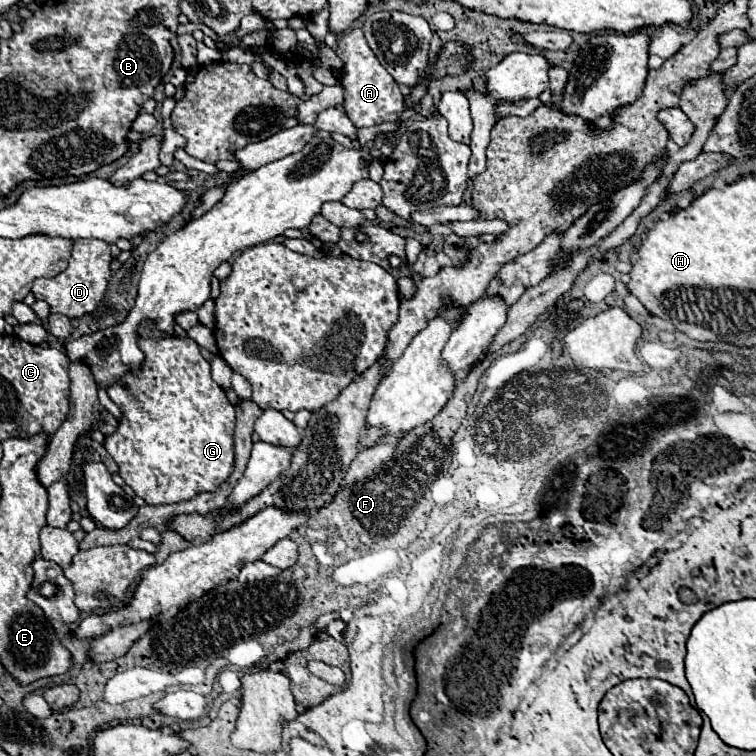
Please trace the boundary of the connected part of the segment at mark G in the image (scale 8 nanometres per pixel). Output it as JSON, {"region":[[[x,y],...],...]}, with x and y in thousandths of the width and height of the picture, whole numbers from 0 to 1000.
{"region":[[[226,443],[210,448],[187,446],[184,462],[192,470],[187,485],[173,488],[142,515],[144,528],[160,541],[163,552],[157,554],[155,567],[139,575],[136,591],[157,615],[163,636],[179,649],[179,655],[192,660],[194,668],[229,668],[250,663],[271,649],[287,649],[308,626],[311,615],[311,538],[298,525],[298,517],[282,504],[276,478],[269,475],[263,456],[255,448]]]}

